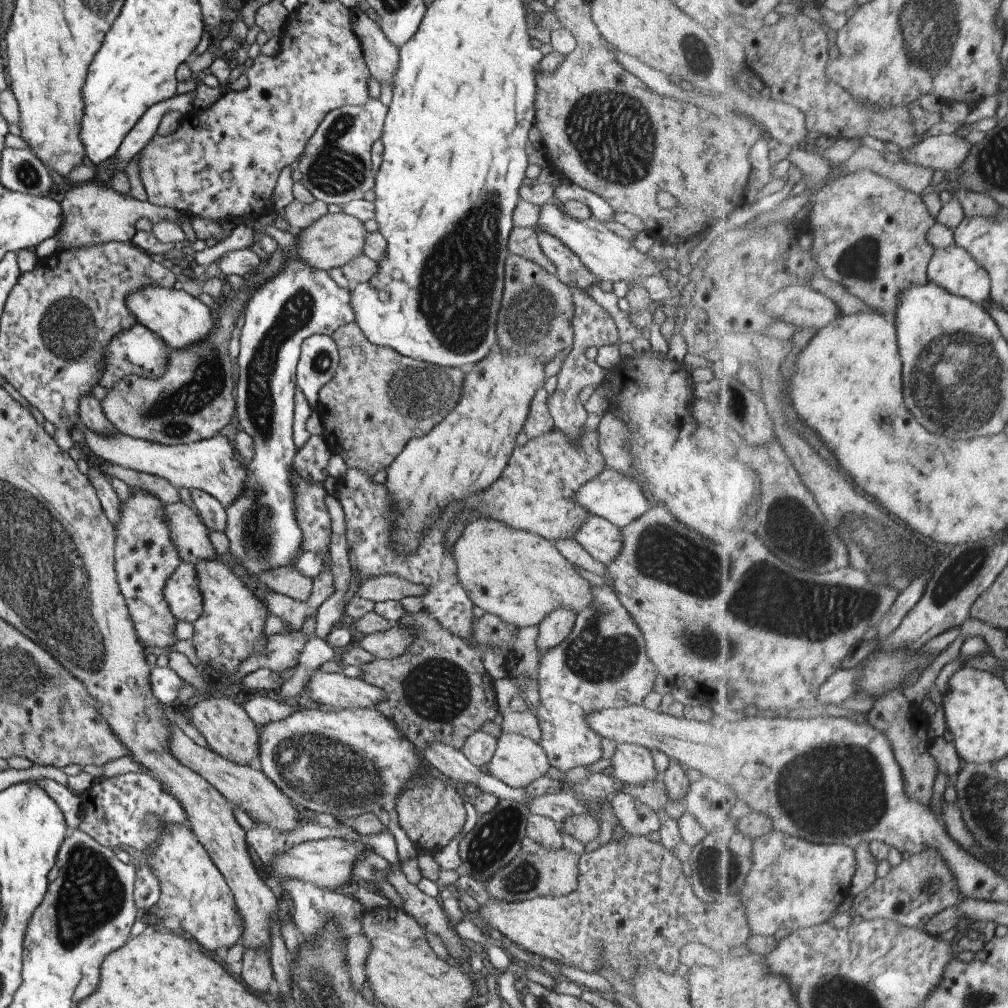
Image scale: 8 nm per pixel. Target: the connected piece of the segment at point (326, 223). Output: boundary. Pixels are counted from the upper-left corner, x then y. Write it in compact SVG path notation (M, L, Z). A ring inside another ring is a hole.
M327 213L315 220L310 227L299 230L296 235L298 236L296 249L302 260L295 262L307 263L315 270L328 271L335 267L341 268L345 263L361 255L368 232L363 222L354 216L345 213Z

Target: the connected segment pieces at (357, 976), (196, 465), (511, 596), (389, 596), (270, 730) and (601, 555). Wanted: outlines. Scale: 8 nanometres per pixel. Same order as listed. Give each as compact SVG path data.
M362 932L351 934L345 943L345 959L349 972L349 981L351 987L358 992L362 989L362 983L365 981L365 962L371 952L371 942Z
M82 424L76 427L85 434L85 444L87 448L113 465L121 465L123 468L131 469L137 472L149 473L168 480L177 490L185 487L187 490L199 489L209 493L219 501L223 510L225 510L241 493L244 488L244 480L246 476L245 463L237 456L233 444L227 441L227 438L221 435L213 435L212 437L182 445L160 445L144 440L137 440L117 432L115 435L98 435L89 429L85 429Z
M477 517L469 521L467 526L463 529L463 532L459 535L459 538L457 538L457 540L453 543L453 546L450 548L450 553L452 554L456 566L457 580L462 586L462 589L466 592L466 595L469 597L472 604L482 608L484 613L493 613L494 615L497 615L506 623L511 624L511 626L515 626L515 628L522 629L523 627L529 627L531 625L537 626L546 614L549 614L549 612L557 607L571 609L575 614L577 614L579 609L582 609L585 605L591 604L591 585L577 574L577 572L571 567L571 563L567 561L557 551L557 549L555 549L553 542L527 531L509 528L501 521L490 519L489 517Z
M393 574L367 577L359 586L355 597L378 603L386 600L398 601L404 596L419 598L425 593L426 586L424 584L415 584Z
M350 708L335 711L318 709L294 710L285 718L268 722L257 728L259 754L255 767L269 779L292 803L311 812L331 814L333 817L357 818L363 812L371 812L386 828L398 846L400 862L416 856L411 839L398 825L395 810L396 799L411 784L420 768L419 756L413 743L386 716L375 709Z
M590 516L572 536L594 560L608 565L622 547L620 528L608 520Z

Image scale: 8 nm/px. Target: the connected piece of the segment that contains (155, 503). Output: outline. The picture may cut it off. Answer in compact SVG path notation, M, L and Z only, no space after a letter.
M135 487L125 500L119 502L118 519L114 526L116 583L135 634L147 650L169 648L176 641L174 626L177 620L165 602L164 586L181 560L170 541L169 533L164 504L154 494Z

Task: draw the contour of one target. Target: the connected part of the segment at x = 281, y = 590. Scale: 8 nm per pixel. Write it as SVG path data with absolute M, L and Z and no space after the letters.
M292 565L269 568L258 575L258 580L271 591L298 601L309 598L312 579L301 575Z

